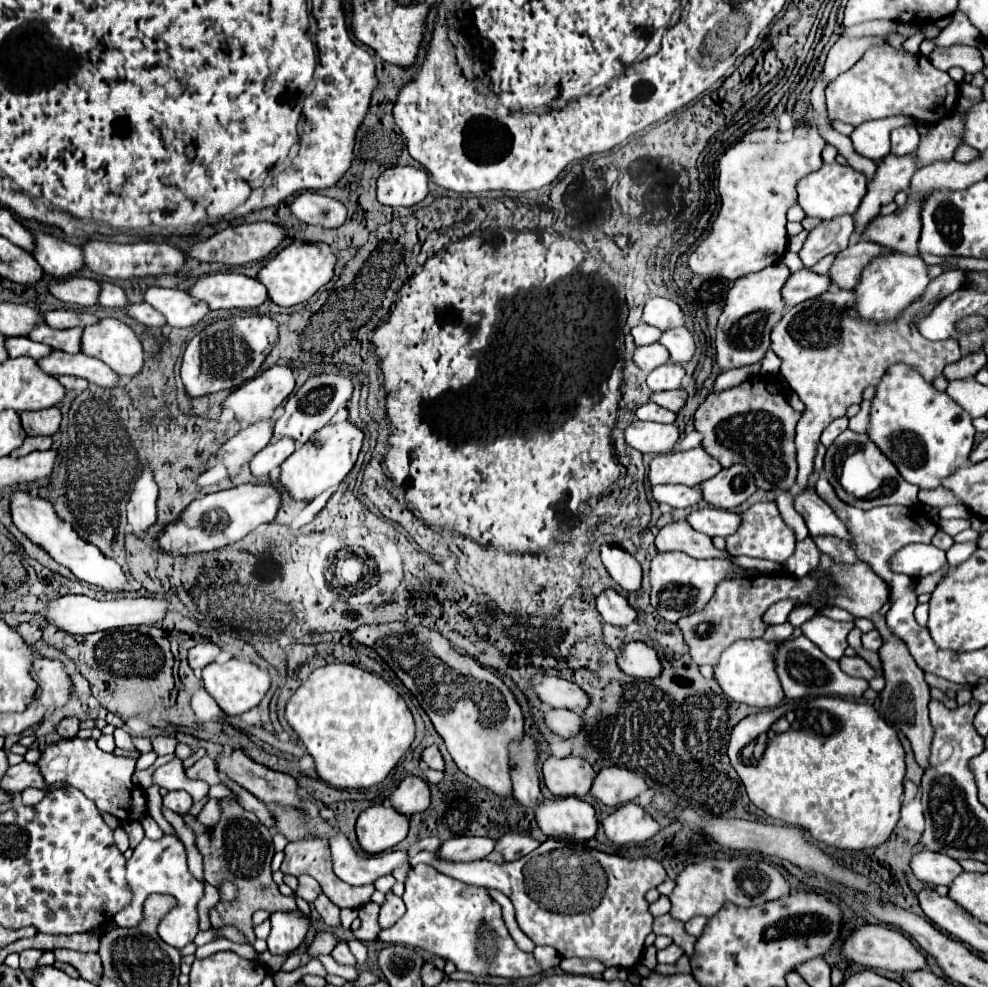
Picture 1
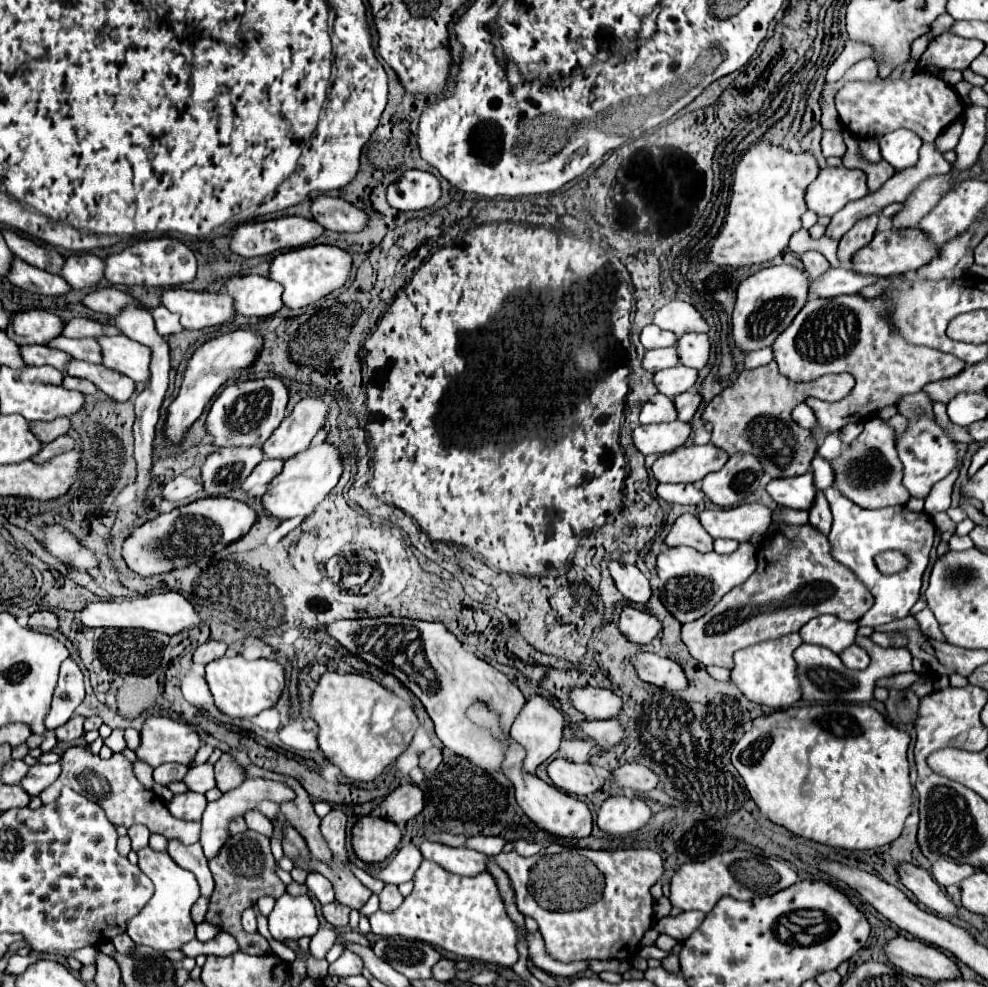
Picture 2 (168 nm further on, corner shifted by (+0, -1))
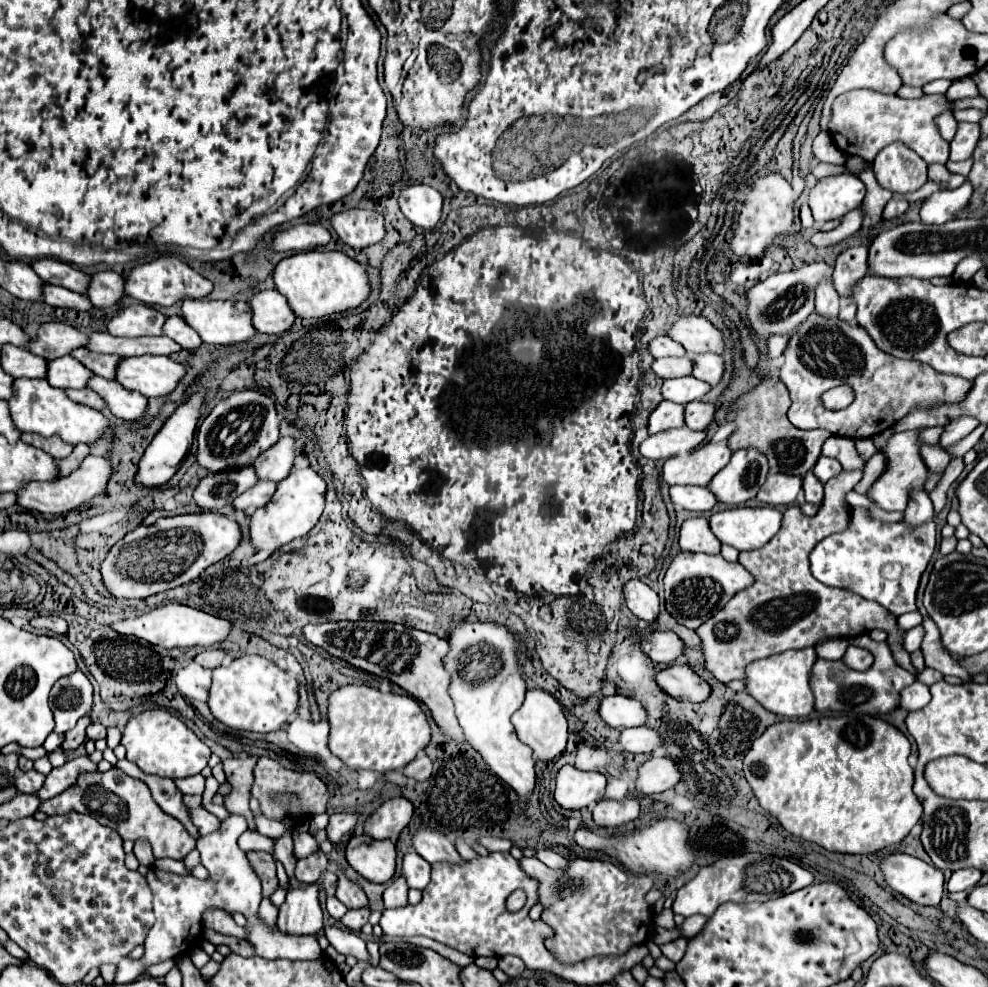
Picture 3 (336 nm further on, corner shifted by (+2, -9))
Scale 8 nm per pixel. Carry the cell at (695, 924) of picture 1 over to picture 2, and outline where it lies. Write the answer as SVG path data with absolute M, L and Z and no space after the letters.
M681 912L679 916L667 916L657 920L653 928L659 934L669 934L677 940L685 940L703 922L703 918L703 912Z

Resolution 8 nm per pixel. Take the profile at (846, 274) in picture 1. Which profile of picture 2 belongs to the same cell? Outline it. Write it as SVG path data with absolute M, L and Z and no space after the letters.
M919 226L915 228L903 228L903 232L895 232L893 228L885 232L877 232L875 238L871 240L869 246L859 250L853 260L851 260L851 270L861 272L861 274L875 274L875 276L893 276L893 274L905 274L905 272L915 272L923 264L929 264L935 258L935 244L923 236L923 230Z

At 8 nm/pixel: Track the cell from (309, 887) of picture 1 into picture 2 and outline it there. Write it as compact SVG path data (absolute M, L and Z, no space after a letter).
M311 872L311 874L307 876L307 882L305 882L305 884L307 884L309 892L311 892L321 904L335 902L335 892L333 892L329 880L327 880L323 874L319 874L319 872Z

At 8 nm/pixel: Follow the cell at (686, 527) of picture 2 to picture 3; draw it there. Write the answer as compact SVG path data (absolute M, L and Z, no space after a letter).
M689 518L683 522L679 530L679 548L685 552L703 552L703 554L719 554L719 540L709 532L707 518Z

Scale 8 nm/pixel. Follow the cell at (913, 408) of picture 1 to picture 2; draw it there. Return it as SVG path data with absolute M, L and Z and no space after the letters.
M925 416L909 420L907 432L897 436L897 448L903 464L903 486L913 498L927 498L933 484L945 478L957 462L955 440L943 428L939 428L935 420L929 420Z

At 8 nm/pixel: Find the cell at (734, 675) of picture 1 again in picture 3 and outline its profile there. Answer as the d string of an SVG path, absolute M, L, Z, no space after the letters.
M813 648L787 650L769 658L755 660L745 670L745 690L773 714L781 714L785 718L805 718L813 712L813 692L809 688L809 672L813 660L817 660Z

